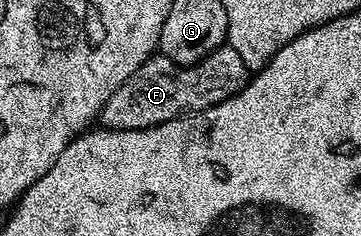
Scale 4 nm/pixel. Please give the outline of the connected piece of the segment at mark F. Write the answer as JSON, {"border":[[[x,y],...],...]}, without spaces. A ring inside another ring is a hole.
{"border":[[[228,43],[220,45],[215,51],[208,53],[203,59],[199,59],[194,65],[180,65],[164,55],[154,55],[146,59],[138,69],[107,99],[107,103],[101,108],[100,124],[107,129],[119,131],[135,131],[136,129],[150,129],[156,125],[162,125],[168,121],[174,121],[176,117],[187,117],[190,113],[202,113],[205,109],[215,107],[223,103],[223,99],[231,99],[240,89],[249,84],[251,71],[243,63],[239,51],[235,51]]]}

